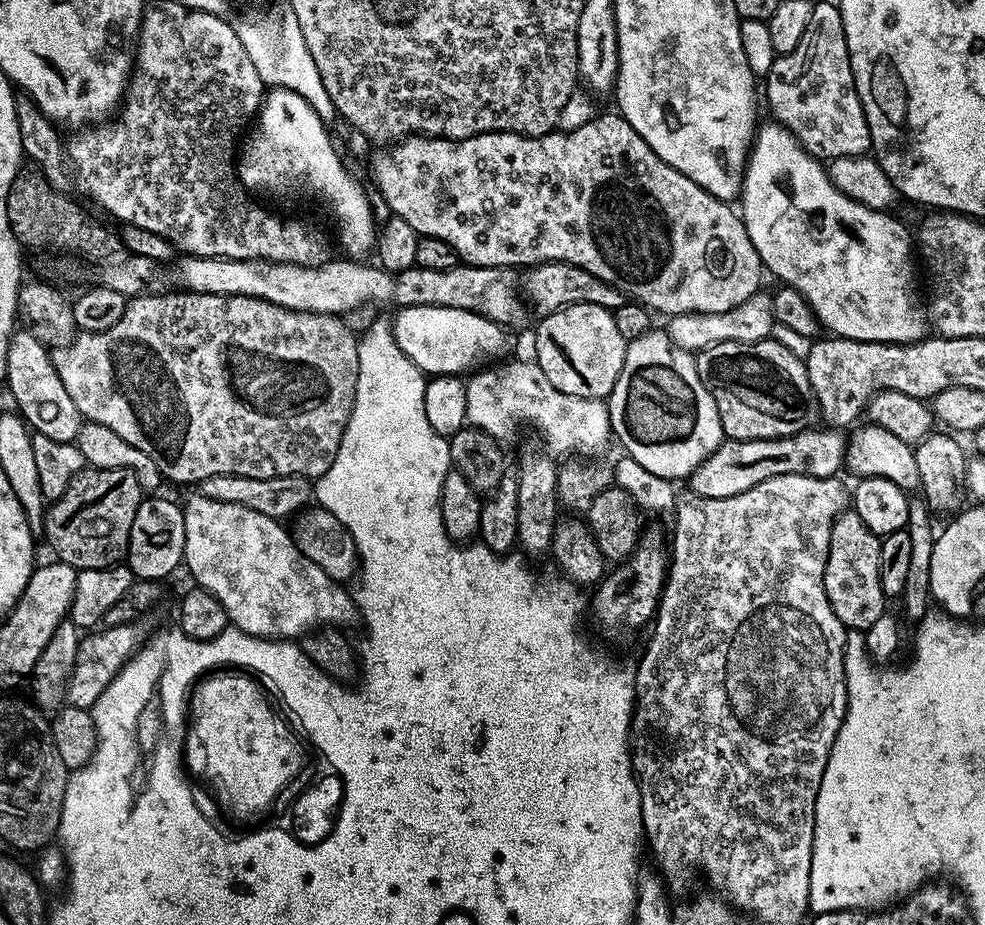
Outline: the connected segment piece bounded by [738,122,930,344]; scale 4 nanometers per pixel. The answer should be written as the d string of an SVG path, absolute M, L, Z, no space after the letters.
M769 122L761 123L757 127L752 147L748 154L748 164L744 167L744 185L740 187L738 197L738 211L740 219L746 226L746 234L750 234L750 242L754 242L754 250L758 250L758 258L765 269L768 268L780 279L781 285L798 290L802 298L811 306L813 314L821 325L833 336L845 336L851 340L869 340L879 344L914 344L929 335L930 320L925 309L916 301L916 288L912 285L912 252L914 256L914 236L900 220L888 216L887 211L875 212L872 208L854 202L846 194L842 194L828 177L828 169L815 156L810 155L801 144L790 134L788 128L781 124Z

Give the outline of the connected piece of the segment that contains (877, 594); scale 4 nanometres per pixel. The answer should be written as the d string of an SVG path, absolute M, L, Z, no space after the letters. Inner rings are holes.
M845 510L832 522L832 533L830 534L830 550L824 567L824 589L826 598L834 610L834 614L844 623L845 629L867 630L878 622L878 618L885 615L886 597L882 590L882 582L878 578L878 558L880 557L881 537L876 536L868 529L866 522L858 518L855 510Z

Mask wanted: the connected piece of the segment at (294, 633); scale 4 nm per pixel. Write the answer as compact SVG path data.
M193 494L188 501L183 501L184 510L184 559L183 567L188 567L188 572L193 576L195 583L201 588L205 588L210 594L214 594L214 598L218 598L218 602L222 604L228 615L231 627L242 630L251 636L261 636L267 640L292 640L310 632L319 629L321 626L344 626L340 624L357 623L358 609L355 599L350 595L347 587L341 586L337 581L331 580L326 574L326 570L322 570L322 566L314 566L314 562L310 562L310 558L306 558L306 554L302 554L298 550L293 533L288 532L283 527L281 521L270 518L266 514L258 514L258 510L250 510L250 506L238 506L234 502L218 502L214 498L206 498L199 494Z

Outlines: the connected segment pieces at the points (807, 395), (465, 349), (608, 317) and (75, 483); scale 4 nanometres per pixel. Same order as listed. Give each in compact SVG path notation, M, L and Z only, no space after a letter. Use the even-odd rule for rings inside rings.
M769 338L749 344L722 342L695 353L695 358L698 378L702 386L710 390L710 398L714 398L722 430L729 440L777 440L805 432L820 420L820 407L810 386L807 363L790 354L790 350L786 350L786 346L782 346L777 340Z
M410 306L400 308L395 320L391 321L392 333L406 358L414 362L421 372L429 377L433 376L460 376L471 373L473 370L483 369L485 366L504 362L513 355L512 340L508 337L509 329L505 325L486 318L481 312L471 312L450 306Z
M594 303L571 304L558 311L547 313L536 330L535 361L546 374L550 386L562 390L562 394L574 394L578 398L604 400L614 390L622 364L625 362L627 340L622 338L618 326L614 323L611 309L595 306Z
M85 467L66 486L62 498L51 501L44 513L43 539L48 539L52 556L74 569L110 568L127 557L130 526L142 493L138 478L130 470Z

